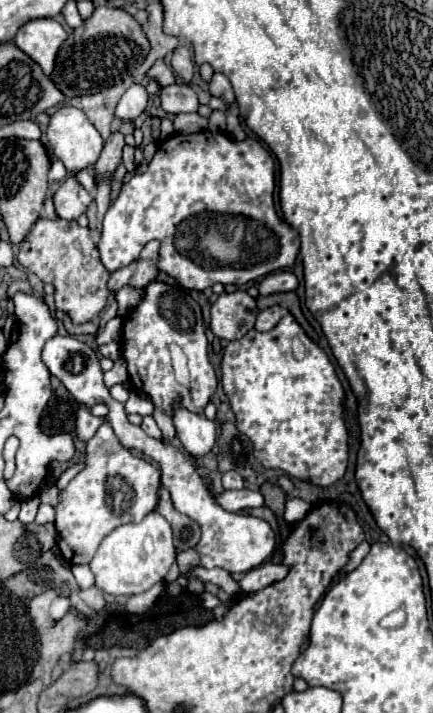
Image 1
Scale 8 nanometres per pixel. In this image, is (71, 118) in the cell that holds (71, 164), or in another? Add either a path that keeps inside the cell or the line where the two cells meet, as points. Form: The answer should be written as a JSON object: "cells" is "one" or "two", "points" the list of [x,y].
{"cells":"one","points":[[76,159]]}

